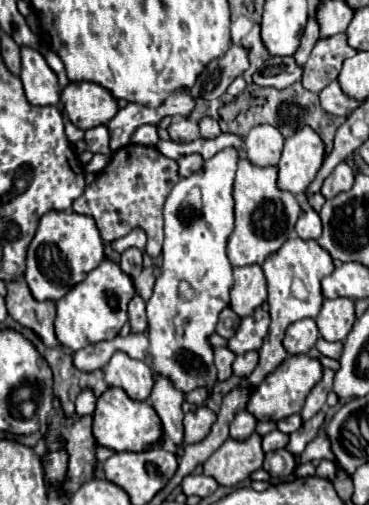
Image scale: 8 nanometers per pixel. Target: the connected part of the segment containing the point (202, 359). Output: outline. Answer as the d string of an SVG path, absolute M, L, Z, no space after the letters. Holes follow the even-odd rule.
M220 151L220 155L204 161L202 171L180 179L170 191L164 205L166 239L162 249L162 273L146 305L150 329L148 353L152 357L156 373L170 377L182 393L216 383L216 369L212 363L208 335L214 333L218 313L230 301L228 293L232 287L232 265L226 257L226 241L234 227L232 189L236 177L236 161L236 151ZM194 187L200 189L200 205L196 205L196 211L202 215L202 227L192 227L188 223L184 223L182 227L182 221L178 221L178 213L180 207L188 205L188 195ZM180 281L190 283L190 289L194 291L192 299L184 299L180 295Z

